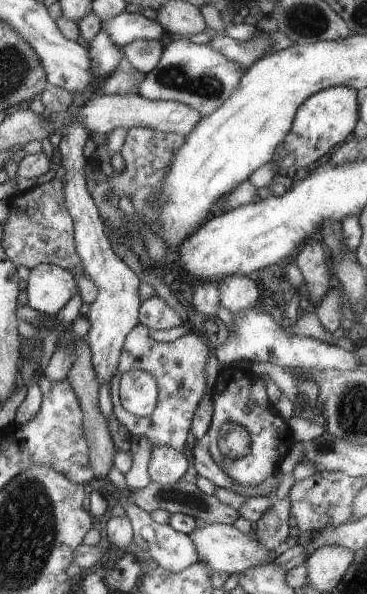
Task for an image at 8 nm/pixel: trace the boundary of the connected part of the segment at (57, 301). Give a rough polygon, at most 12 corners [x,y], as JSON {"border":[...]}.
{"border":[[39,264],[27,306],[55,316],[78,290],[70,270]]}

